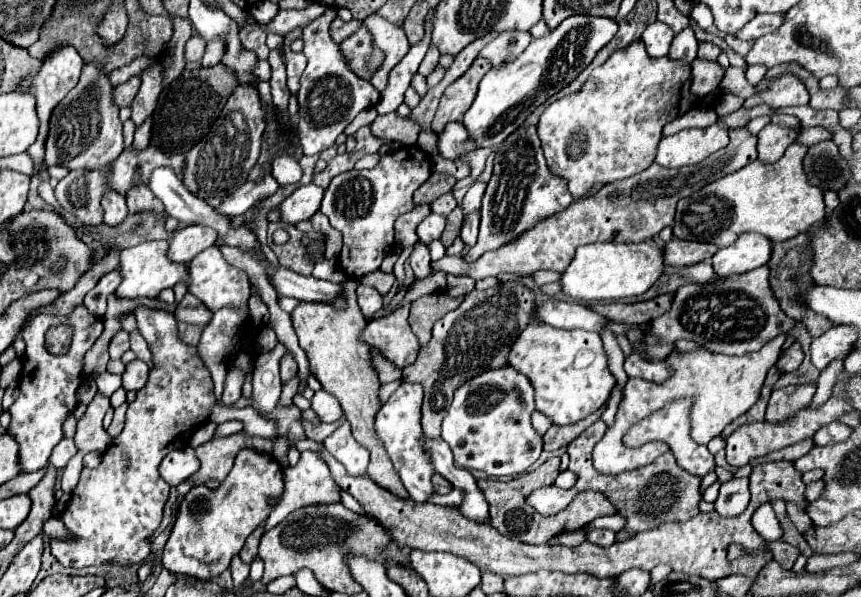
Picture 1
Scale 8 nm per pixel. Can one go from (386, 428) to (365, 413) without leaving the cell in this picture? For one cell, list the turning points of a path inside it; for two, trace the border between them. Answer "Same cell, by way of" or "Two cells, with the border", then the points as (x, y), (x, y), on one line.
Two cells, with the border (382, 404), (382, 409), (376, 416), (375, 429), (387, 450), (388, 458), (391, 458), (393, 467), (403, 482), (404, 488), (409, 492), (410, 498)

